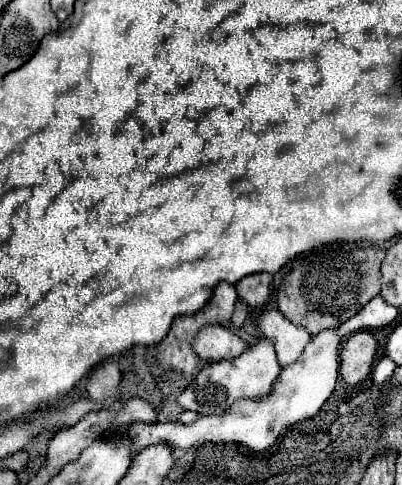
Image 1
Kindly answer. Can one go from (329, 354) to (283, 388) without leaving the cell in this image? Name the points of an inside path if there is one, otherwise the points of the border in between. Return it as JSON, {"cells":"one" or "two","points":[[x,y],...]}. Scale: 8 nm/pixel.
{"cells":"one","points":[[306,373]]}

